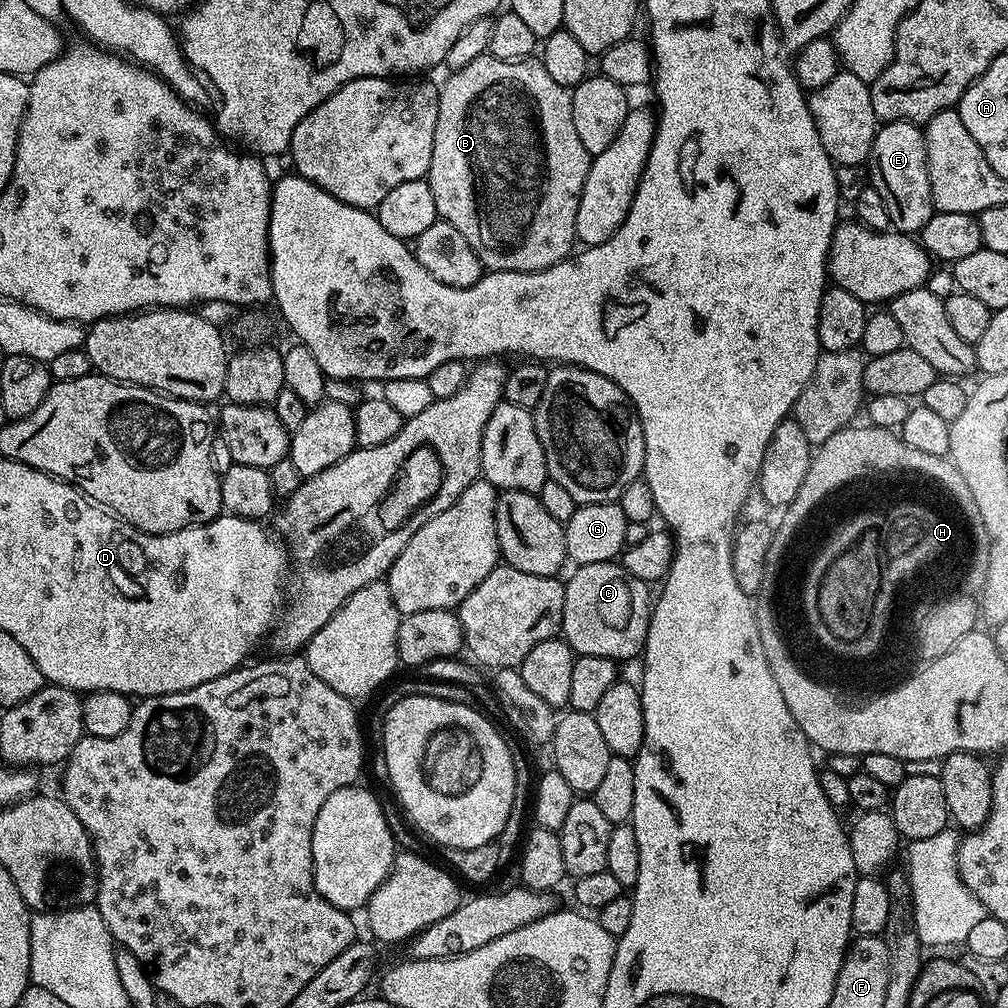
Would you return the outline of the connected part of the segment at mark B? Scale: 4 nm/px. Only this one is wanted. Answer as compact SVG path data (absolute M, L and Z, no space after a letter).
M485 54L474 58L470 66L462 66L451 73L445 84L439 85L438 126L434 126L434 150L430 154L430 166L426 177L430 186L430 194L434 194L436 215L444 220L478 254L481 265L489 272L541 272L573 255L576 239L576 223L578 222L578 202L582 198L582 186L586 186L586 174L592 165L586 146L578 139L578 130L574 130L574 110L572 109L572 93L567 88L558 86L550 74L546 74L546 66L539 59L503 60Z

